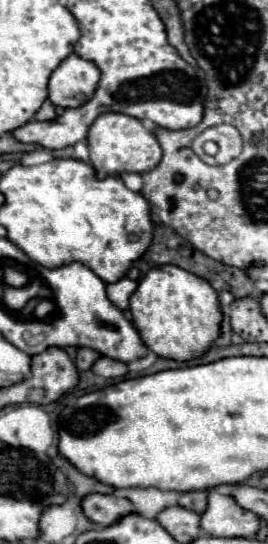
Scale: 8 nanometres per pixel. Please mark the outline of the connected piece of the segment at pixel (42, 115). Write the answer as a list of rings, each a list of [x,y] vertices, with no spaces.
[[[45,100],[43,106],[37,110],[37,114],[33,116],[33,120],[53,120],[53,118],[55,118],[55,106],[49,100]]]

